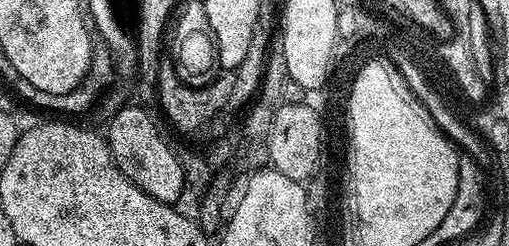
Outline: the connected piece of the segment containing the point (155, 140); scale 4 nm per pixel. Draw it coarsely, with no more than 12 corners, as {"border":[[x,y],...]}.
{"border":[[142,107],[108,123],[120,173],[156,201],[188,187],[177,150]]}

